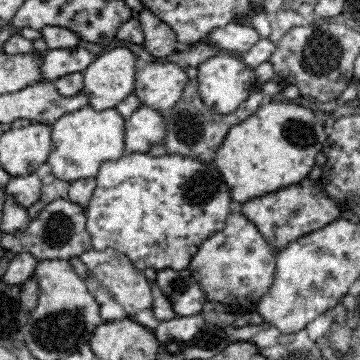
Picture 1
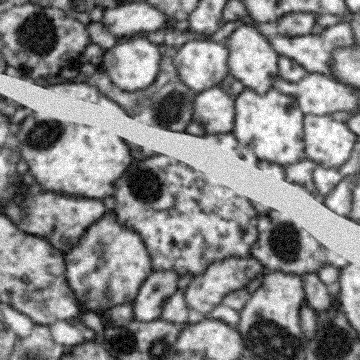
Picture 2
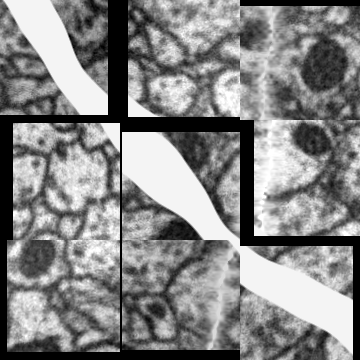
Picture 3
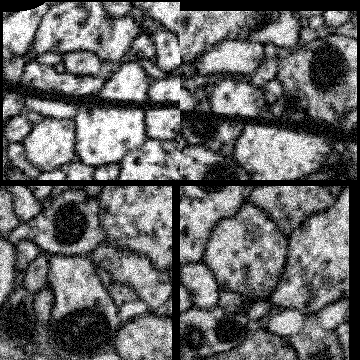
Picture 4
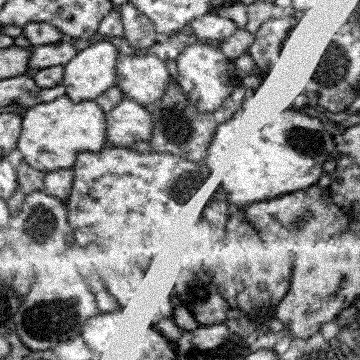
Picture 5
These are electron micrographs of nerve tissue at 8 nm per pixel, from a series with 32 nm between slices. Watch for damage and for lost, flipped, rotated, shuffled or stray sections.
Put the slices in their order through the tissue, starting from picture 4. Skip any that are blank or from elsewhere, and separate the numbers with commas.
4, 2, 3, 1, 5

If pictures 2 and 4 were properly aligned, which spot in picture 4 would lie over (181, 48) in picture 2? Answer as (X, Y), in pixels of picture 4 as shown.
(188, 92)

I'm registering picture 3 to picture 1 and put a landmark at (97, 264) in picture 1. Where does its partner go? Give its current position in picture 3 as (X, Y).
(75, 292)

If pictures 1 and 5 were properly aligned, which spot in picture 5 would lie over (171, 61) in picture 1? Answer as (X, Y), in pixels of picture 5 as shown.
(151, 54)

